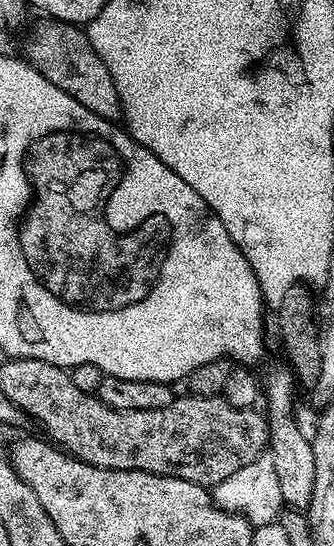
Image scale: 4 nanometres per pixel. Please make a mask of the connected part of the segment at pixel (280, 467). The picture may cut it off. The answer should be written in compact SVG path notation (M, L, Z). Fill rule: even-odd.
M282 366L278 372L271 373L269 381L264 381L263 400L266 405L269 403L268 451L274 458L277 474L279 474L284 503L288 507L305 510L308 509L311 494L315 490L315 454L310 437L307 432L305 436L304 430L297 425L297 420L293 417L293 388L295 389L295 377L285 366Z

